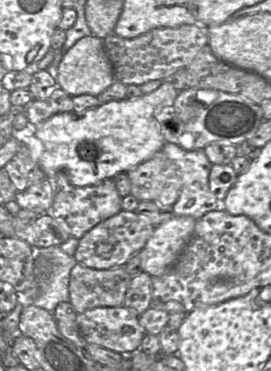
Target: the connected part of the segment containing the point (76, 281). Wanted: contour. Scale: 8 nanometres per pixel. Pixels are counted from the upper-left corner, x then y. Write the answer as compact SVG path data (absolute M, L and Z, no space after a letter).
M76 262L70 276L70 302L78 315L100 307L120 307L132 278L123 266L92 269Z

